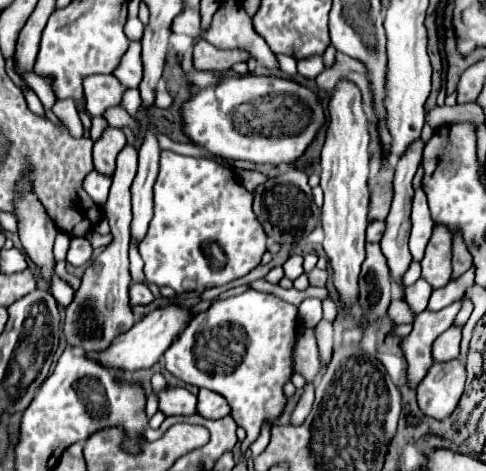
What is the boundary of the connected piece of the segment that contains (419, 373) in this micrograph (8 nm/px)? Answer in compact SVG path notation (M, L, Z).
M454 302L438 312L424 310L416 316L412 334L402 340L404 358L408 362L408 384L412 388L416 388L418 382L426 376L428 366L432 366L432 344L454 324L460 308L462 302Z

